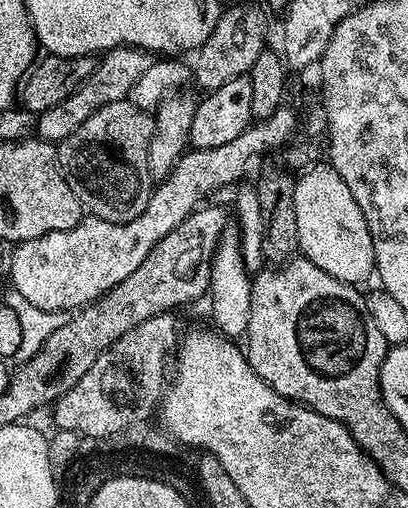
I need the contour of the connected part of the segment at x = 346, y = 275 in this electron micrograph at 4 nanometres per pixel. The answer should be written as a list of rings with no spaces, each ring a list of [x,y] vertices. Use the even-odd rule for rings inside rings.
[[[328,162],[306,167],[296,177],[296,182],[295,222],[299,222],[299,248],[304,259],[315,262],[319,270],[331,274],[331,278],[339,278],[339,282],[364,285],[364,280],[372,277],[377,267],[375,246],[371,242],[367,218],[363,218],[359,202],[351,198],[347,182],[339,178]]]

